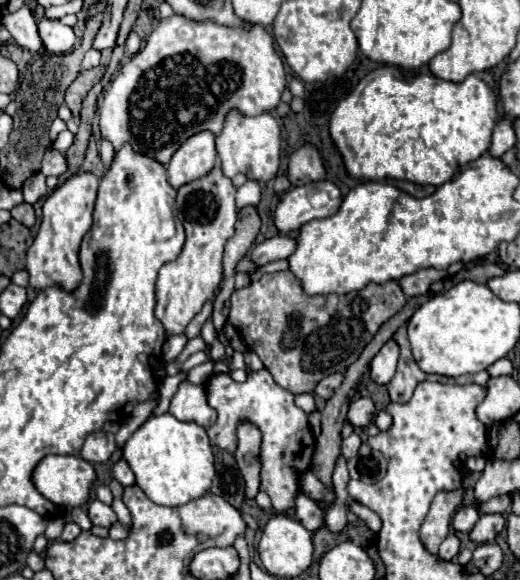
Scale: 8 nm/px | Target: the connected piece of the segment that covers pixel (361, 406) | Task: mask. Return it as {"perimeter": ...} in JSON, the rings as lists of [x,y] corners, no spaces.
{"perimeter":[[[360,397],[360,399],[354,399],[348,407],[348,421],[354,425],[354,427],[366,427],[368,423],[372,423],[374,419],[374,403],[370,397]]]}

